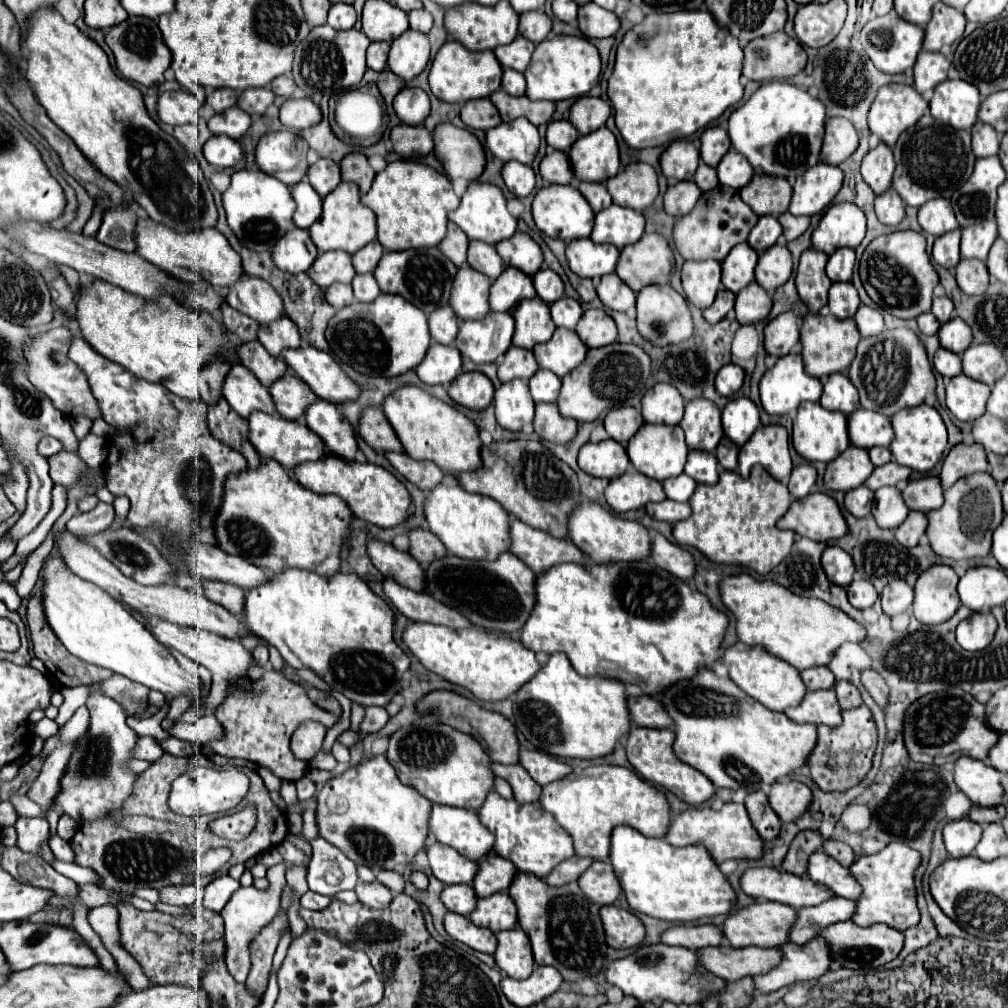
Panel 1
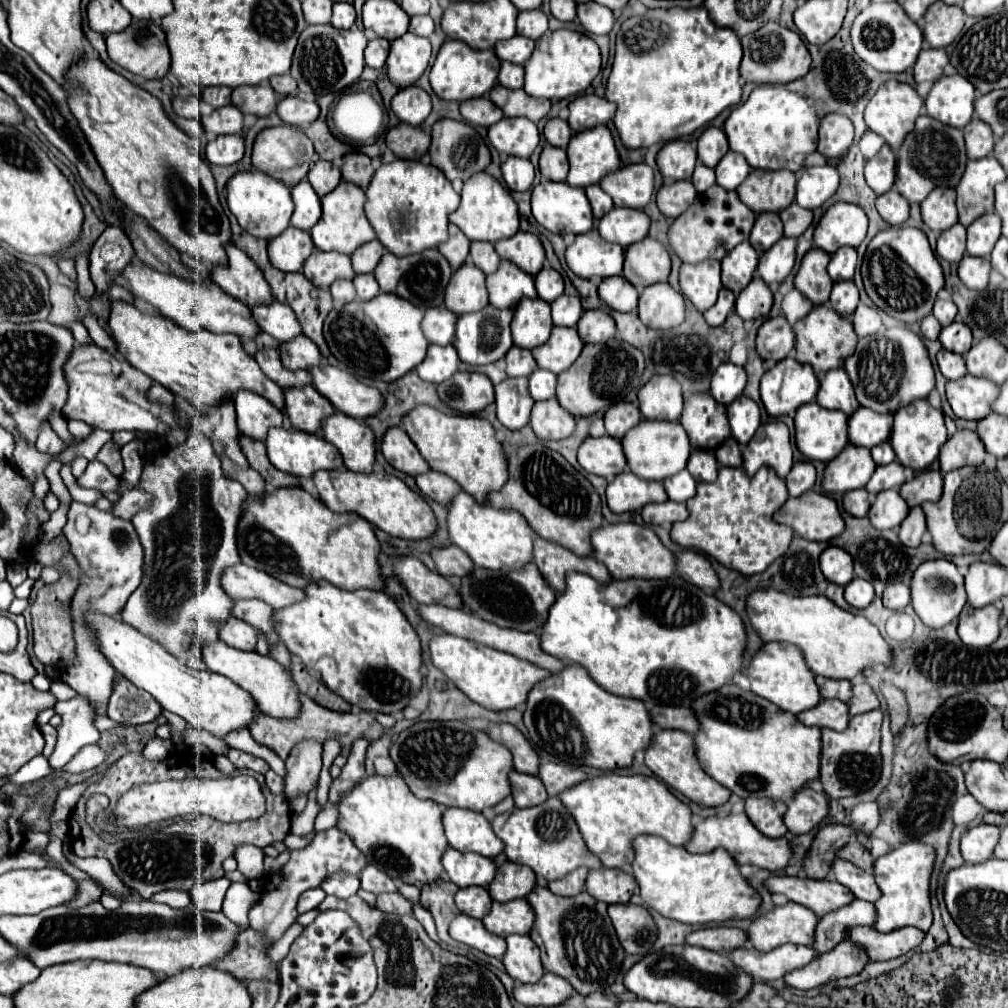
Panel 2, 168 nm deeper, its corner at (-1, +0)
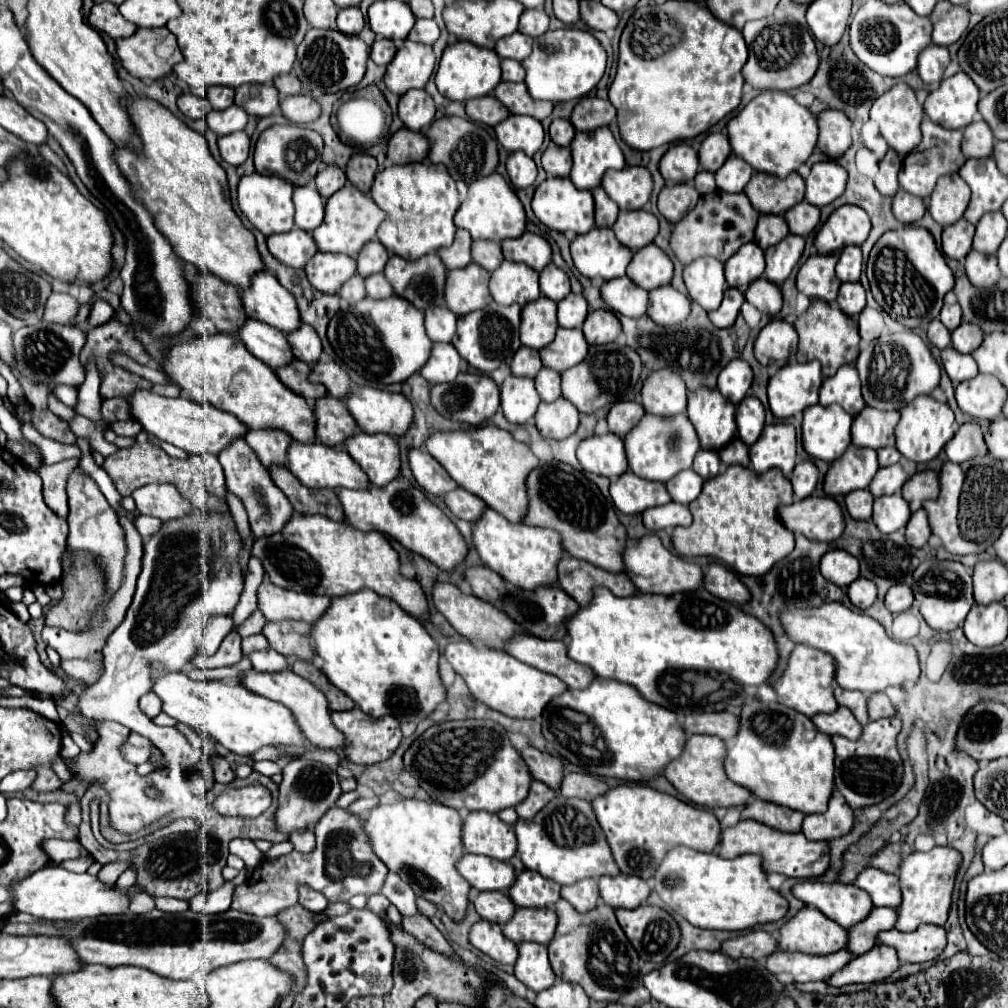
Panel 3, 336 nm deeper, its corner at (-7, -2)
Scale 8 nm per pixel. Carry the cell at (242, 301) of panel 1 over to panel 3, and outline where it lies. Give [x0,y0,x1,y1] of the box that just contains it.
[287,323,321,365]

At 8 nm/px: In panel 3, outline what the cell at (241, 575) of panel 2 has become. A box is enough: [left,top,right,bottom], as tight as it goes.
[257,577,331,621]

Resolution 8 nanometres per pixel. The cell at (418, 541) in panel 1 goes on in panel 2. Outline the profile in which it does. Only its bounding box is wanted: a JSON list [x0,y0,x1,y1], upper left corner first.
[431,545,475,577]

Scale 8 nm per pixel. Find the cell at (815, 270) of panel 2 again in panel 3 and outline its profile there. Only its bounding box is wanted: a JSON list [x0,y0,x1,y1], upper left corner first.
[797,255,841,303]

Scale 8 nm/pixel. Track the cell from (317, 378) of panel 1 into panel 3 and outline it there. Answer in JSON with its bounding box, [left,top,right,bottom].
[345,385,411,435]

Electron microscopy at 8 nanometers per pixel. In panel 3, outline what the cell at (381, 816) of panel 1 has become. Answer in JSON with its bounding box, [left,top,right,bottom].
[363,797,471,921]

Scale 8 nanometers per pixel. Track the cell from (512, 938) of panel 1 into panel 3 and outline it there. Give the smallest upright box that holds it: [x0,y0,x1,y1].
[515,941,555,993]

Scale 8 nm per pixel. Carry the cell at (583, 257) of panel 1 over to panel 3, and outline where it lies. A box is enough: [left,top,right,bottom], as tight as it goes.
[571,227,633,281]

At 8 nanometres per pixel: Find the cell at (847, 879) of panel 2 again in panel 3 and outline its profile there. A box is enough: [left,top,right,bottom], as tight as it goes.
[855,867,901,907]

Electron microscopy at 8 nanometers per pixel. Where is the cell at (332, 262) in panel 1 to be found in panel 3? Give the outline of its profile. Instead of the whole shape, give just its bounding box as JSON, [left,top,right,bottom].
[305,251,357,293]

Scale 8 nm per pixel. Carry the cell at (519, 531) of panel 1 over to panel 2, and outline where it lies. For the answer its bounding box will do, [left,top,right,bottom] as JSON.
[535,537,611,593]

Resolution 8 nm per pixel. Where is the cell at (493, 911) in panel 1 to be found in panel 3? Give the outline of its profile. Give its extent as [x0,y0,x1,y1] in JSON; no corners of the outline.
[501,909,557,945]

